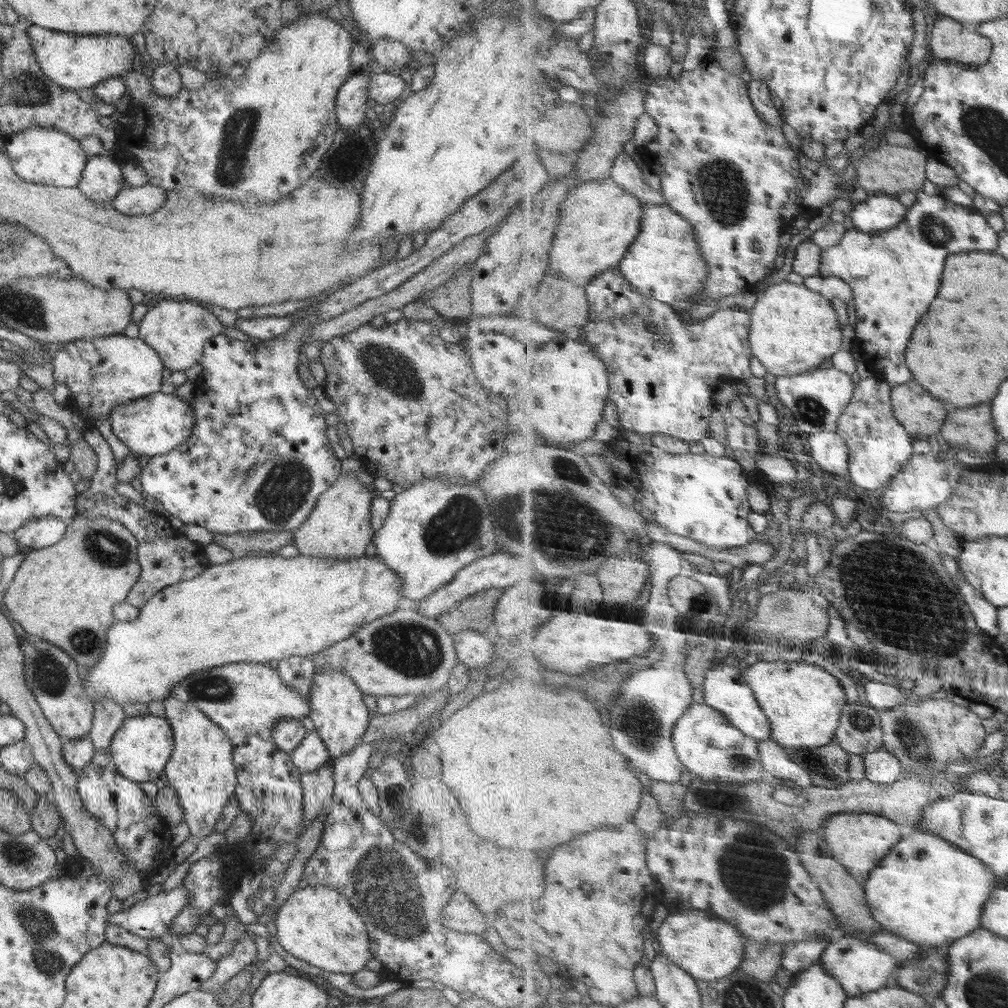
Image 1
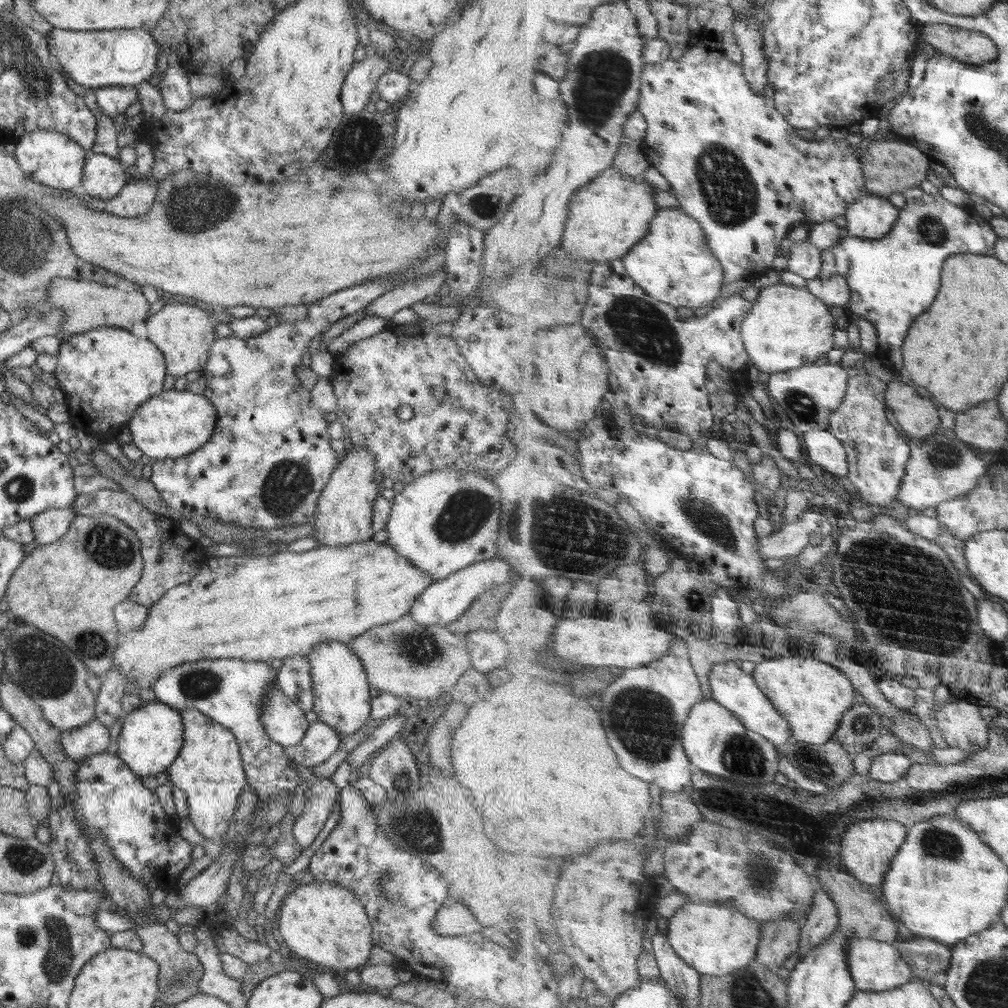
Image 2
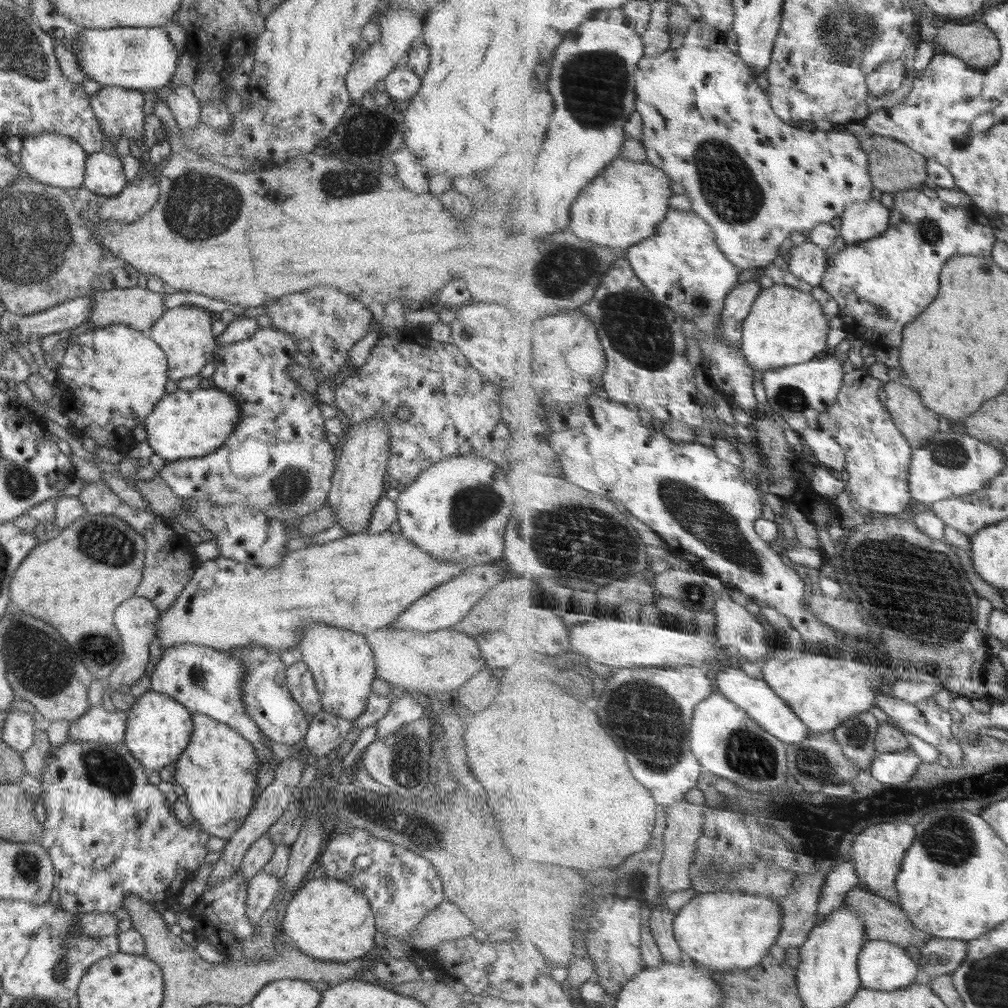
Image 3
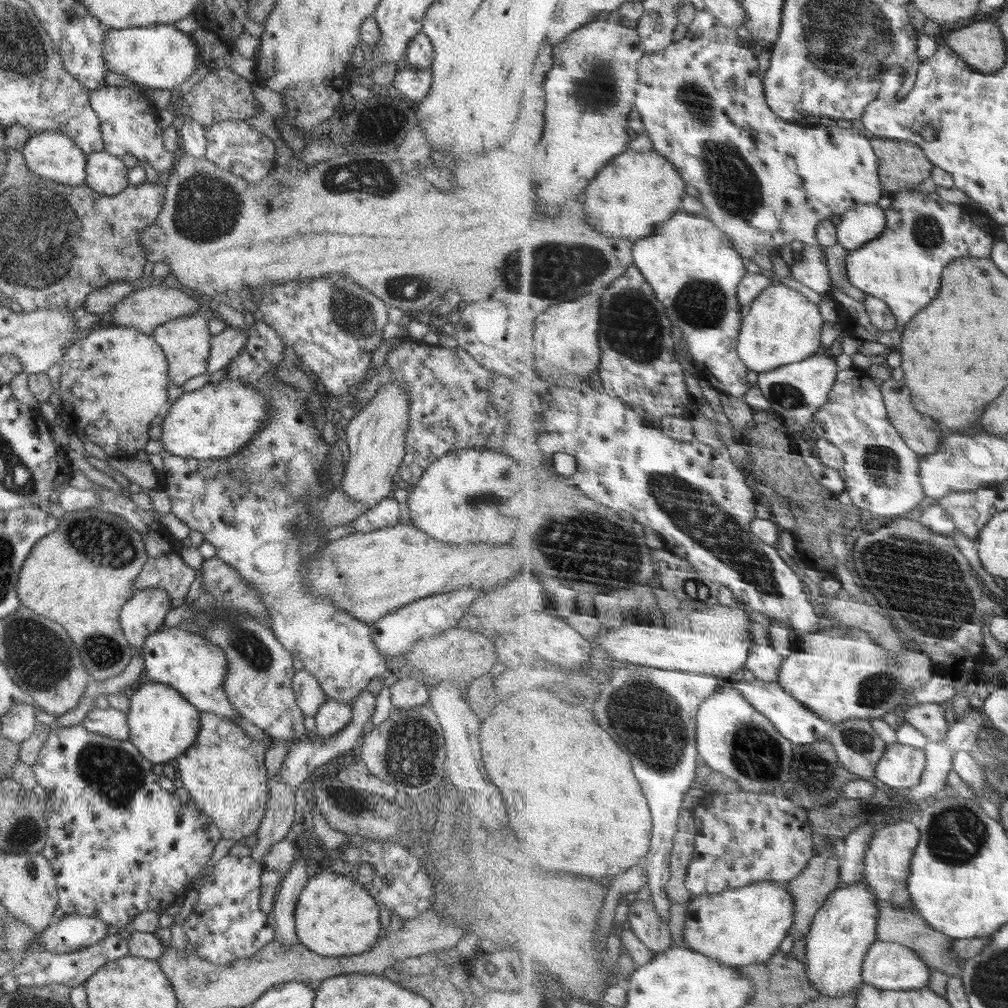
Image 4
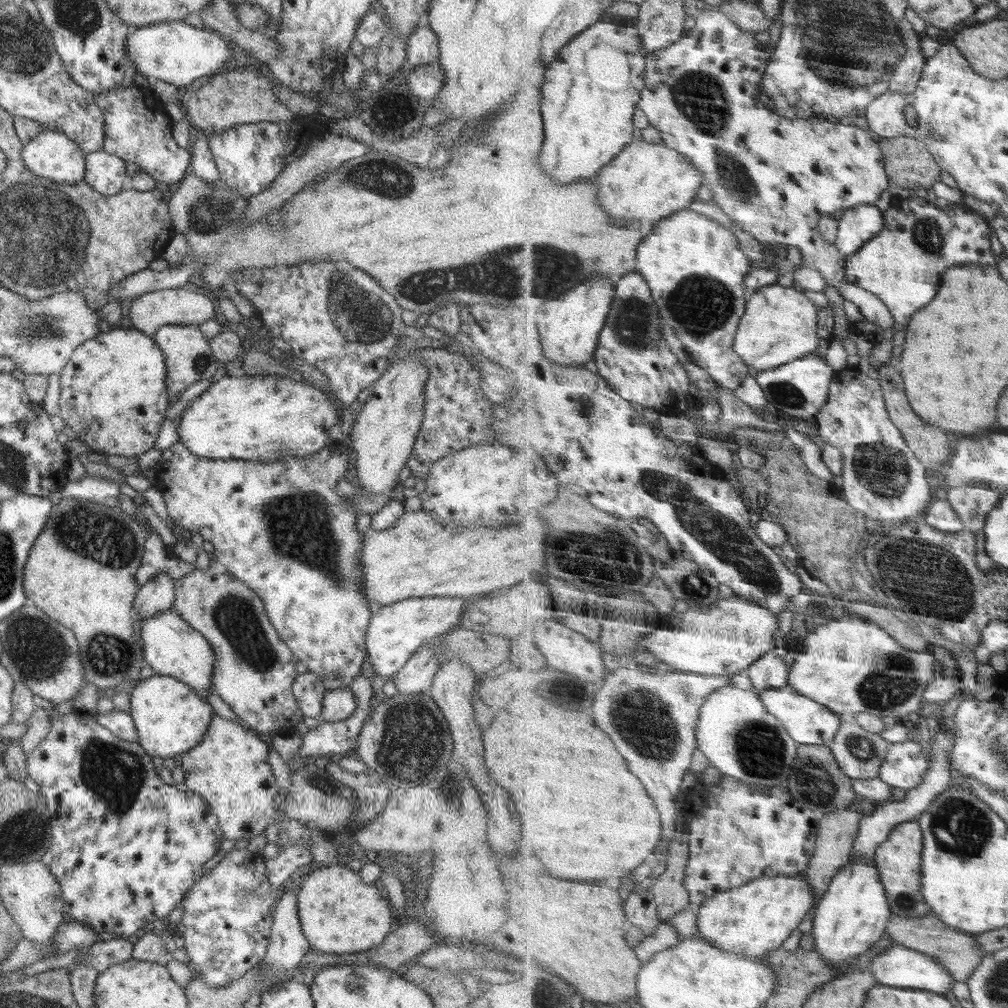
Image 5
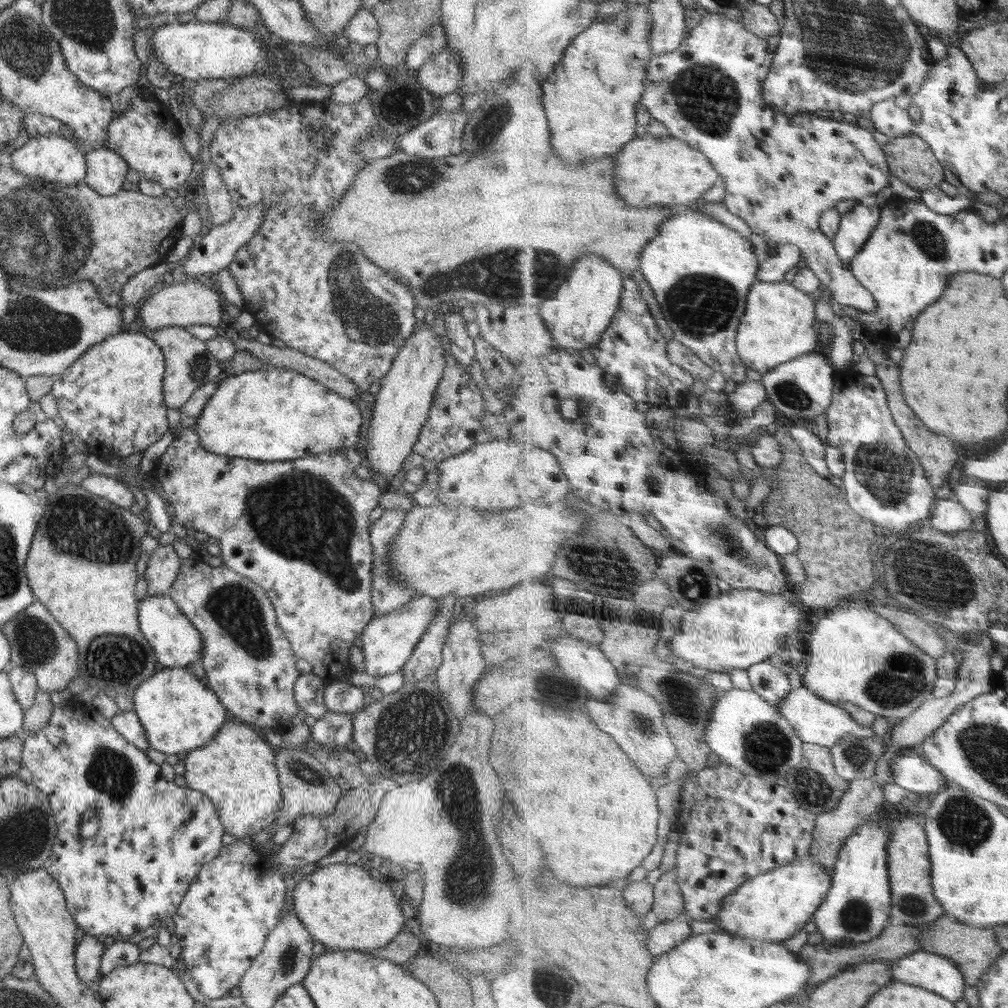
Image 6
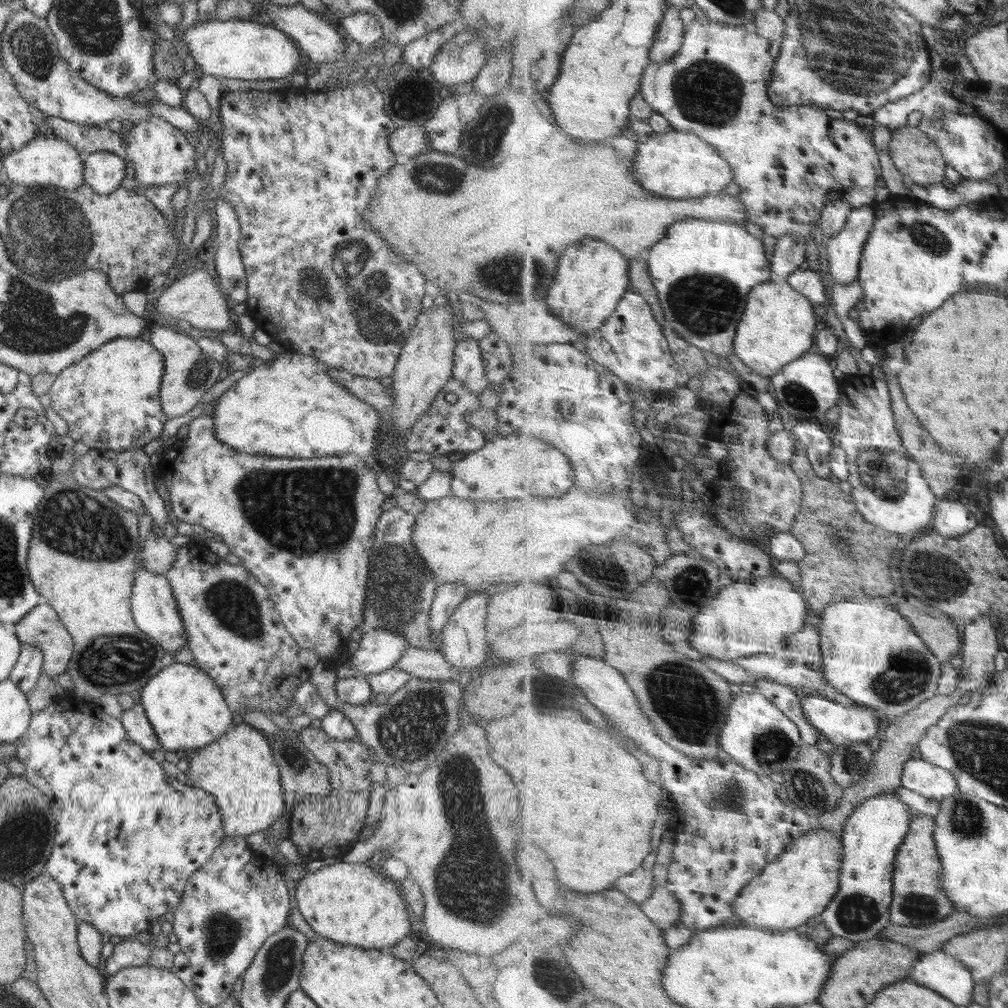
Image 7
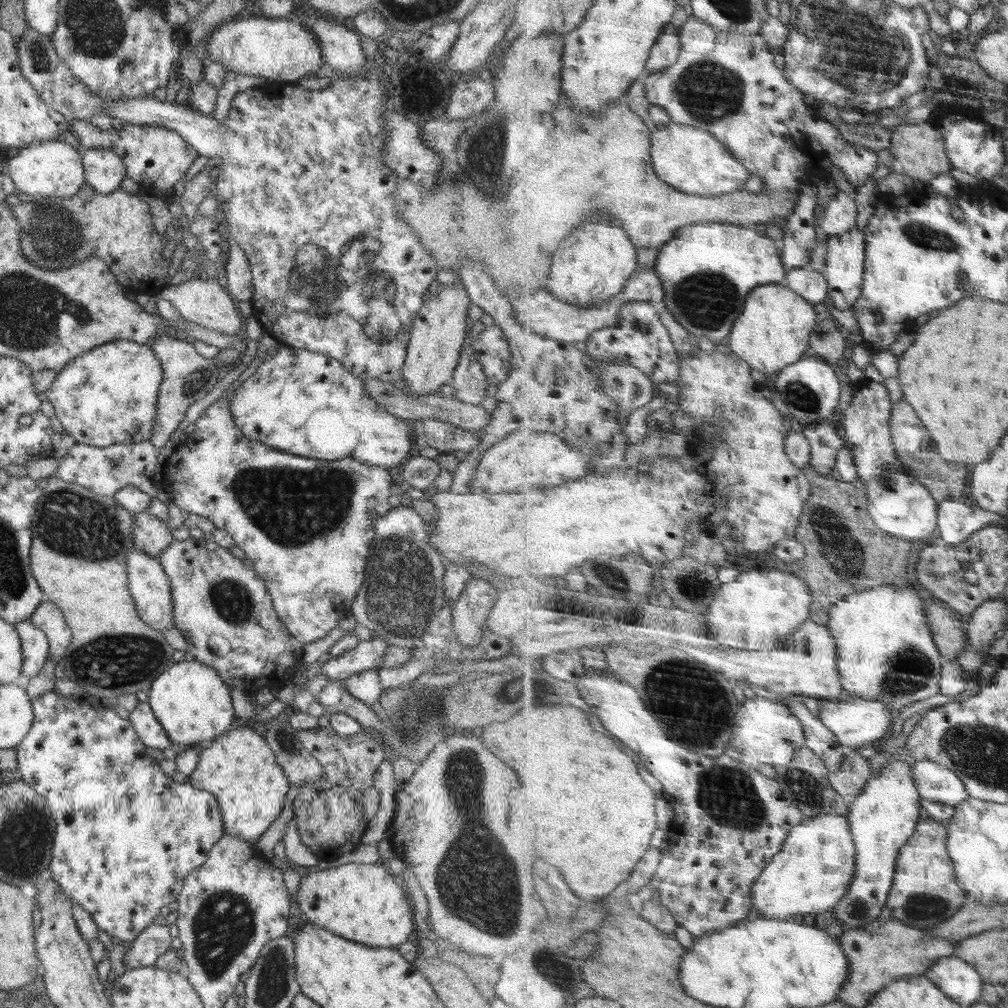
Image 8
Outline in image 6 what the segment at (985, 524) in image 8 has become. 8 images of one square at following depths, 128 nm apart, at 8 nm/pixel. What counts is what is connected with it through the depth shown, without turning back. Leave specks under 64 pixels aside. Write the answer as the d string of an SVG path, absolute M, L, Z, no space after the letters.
M951 493L937 502L929 523L944 532L956 533L972 529L974 515Z

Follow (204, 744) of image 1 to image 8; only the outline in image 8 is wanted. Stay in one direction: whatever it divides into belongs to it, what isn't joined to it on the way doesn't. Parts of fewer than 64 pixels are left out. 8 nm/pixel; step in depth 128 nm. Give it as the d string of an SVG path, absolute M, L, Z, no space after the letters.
M250 725L224 732L200 752L200 760L188 777L194 788L210 792L218 802L224 833L243 840L259 840L280 816L290 785L272 749Z

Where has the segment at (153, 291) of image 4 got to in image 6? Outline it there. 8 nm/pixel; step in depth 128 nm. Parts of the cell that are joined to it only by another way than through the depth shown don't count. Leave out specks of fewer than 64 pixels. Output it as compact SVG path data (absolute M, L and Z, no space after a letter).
M188 278L179 283L169 282L156 294L148 297L144 306L139 308L138 318L144 321L148 332L164 327L187 327L193 324L206 324L217 328L222 322L221 295L215 290L204 285L201 281Z

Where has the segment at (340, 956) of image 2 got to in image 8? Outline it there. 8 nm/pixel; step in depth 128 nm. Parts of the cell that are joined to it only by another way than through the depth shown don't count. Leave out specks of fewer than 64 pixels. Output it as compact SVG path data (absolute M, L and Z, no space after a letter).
M348 863L304 874L294 900L298 903L293 905L308 921L337 936L371 947L394 948L407 942L415 929L407 895L387 863Z

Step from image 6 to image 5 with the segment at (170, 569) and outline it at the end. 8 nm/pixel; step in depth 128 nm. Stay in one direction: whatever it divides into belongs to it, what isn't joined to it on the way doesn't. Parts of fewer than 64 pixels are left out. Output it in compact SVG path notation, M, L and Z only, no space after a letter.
M158 573L137 590L130 615L141 618L152 617L160 611L174 606L174 579L168 573Z

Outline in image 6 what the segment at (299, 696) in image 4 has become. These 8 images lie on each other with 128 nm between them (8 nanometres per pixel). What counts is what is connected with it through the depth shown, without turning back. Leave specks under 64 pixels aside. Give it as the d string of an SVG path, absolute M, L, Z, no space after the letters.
M313 673L299 676L294 686L293 698L302 716L318 720L327 714L324 690L324 682Z

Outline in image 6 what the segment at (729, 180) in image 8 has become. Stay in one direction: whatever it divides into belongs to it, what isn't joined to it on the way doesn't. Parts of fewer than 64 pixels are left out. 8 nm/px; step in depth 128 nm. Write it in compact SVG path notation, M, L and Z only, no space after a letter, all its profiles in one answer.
M646 134L633 140L618 155L616 170L617 190L631 208L693 205L724 180L706 153L672 134L666 138Z

